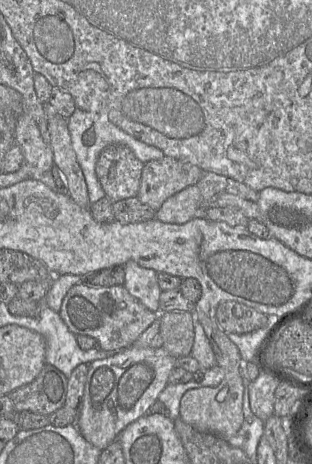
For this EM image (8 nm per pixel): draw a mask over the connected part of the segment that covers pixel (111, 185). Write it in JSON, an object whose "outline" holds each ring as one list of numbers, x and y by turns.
{"outline":[[110,144,100,153,96,162,96,176,111,202,138,195,142,163,133,151,122,144]]}

